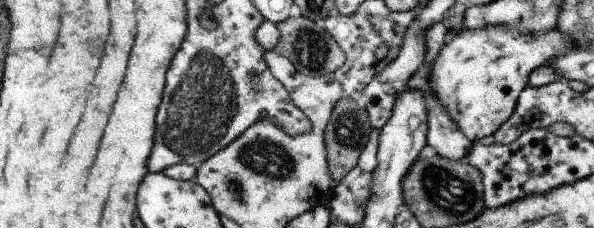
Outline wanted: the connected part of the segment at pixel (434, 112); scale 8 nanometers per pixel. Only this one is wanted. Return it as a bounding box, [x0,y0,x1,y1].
[423,90,473,163]

